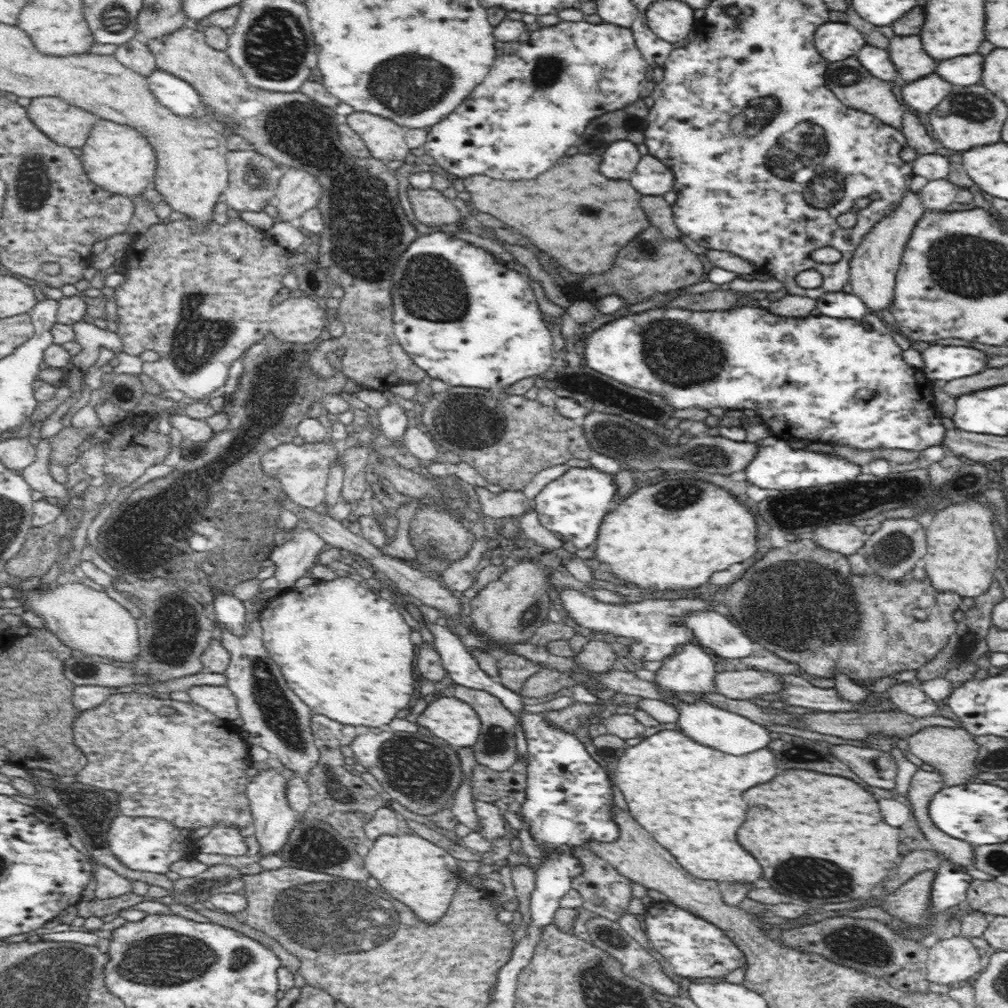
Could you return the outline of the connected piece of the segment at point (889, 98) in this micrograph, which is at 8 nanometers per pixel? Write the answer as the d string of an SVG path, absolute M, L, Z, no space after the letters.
M858 57L829 62L826 74L826 86L852 110L867 112L882 123L902 129L902 120L906 107L904 103L898 102L898 98L892 91L892 84L876 78L869 70L866 70Z

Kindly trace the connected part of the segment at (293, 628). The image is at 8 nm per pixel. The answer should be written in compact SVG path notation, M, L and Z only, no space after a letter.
M338 577L330 581L316 581L312 585L300 587L298 590L294 588L270 599L267 605L259 610L257 616L261 626L261 642L264 643L265 650L268 651L273 662L280 666L280 671L289 688L314 710L313 714L324 714L342 724L366 726L370 730L374 728L374 731L378 731L390 724L390 721L396 718L396 712L400 708L408 706L412 694L417 692L417 682L412 678L412 664L417 656L416 646L410 641L412 628L404 621L402 614L394 608L394 602L390 604L388 597L380 598L380 595L374 594L374 591L370 592L368 588L362 586L362 582L359 583L349 577Z

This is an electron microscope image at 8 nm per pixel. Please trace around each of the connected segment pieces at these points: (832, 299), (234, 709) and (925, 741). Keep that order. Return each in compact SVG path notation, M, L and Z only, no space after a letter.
M826 292L817 300L818 312L832 318L862 318L868 307L854 293Z
M190 686L186 692L192 702L205 708L222 720L234 721L241 718L237 698L226 686Z
M934 726L922 728L920 732L916 732L906 739L909 753L936 768L947 786L958 786L974 780L974 776L979 773L979 770L975 768L979 746L973 738L974 736L960 727Z

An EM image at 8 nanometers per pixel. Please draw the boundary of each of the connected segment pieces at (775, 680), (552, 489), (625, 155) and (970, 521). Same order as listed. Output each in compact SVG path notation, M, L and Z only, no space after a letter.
M753 669L720 672L714 677L714 684L716 693L742 700L778 692L783 687L780 675Z
M570 468L564 476L549 482L535 496L535 511L540 523L548 530L561 534L563 541L571 541L580 554L586 554L588 547L596 540L596 530L610 503L618 500L613 474L601 472L596 468Z
M618 140L606 148L604 164L600 166L600 170L608 178L624 180L624 178L630 178L632 170L638 166L640 158L642 158L642 154L638 152L636 144L632 144L628 140Z
M974 497L965 502L943 505L933 513L933 522L926 530L927 552L921 565L934 588L973 600L991 587L1000 556L992 524L994 519L992 509L975 501Z

